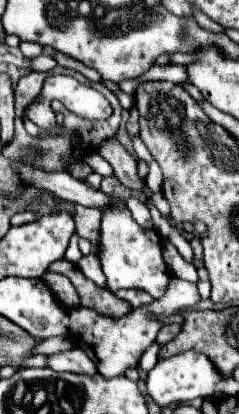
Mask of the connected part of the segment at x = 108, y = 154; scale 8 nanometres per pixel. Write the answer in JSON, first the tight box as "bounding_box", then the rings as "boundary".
{"bounding_box":[98,137,144,191],"boundary":[[[116,137],[112,141],[106,141],[98,153],[112,165],[114,169],[114,177],[118,177],[118,181],[132,189],[132,191],[142,191],[144,189],[144,179],[140,179],[138,175],[138,169],[136,169],[136,159],[126,151],[122,149],[122,145],[116,141]]]}

